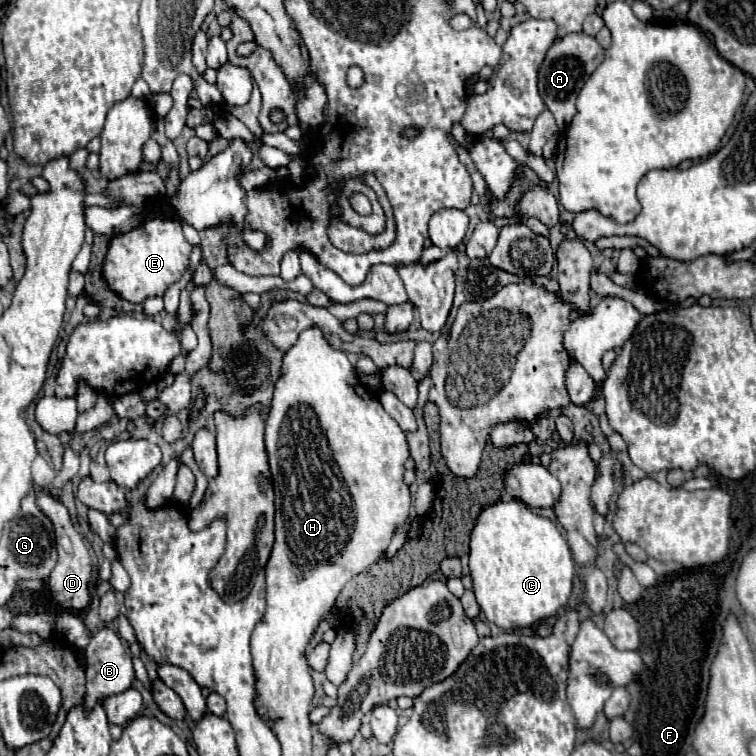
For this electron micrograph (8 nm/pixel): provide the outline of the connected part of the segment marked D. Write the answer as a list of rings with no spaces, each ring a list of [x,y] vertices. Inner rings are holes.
[[[35,489],[37,499],[39,499],[39,509],[51,519],[53,527],[55,527],[55,537],[57,537],[57,551],[59,551],[59,561],[57,567],[53,569],[53,573],[49,575],[49,593],[53,597],[53,601],[67,611],[75,611],[81,613],[89,607],[91,603],[91,595],[93,595],[93,565],[91,565],[91,557],[89,551],[83,543],[83,537],[77,533],[77,529],[73,527],[67,509],[63,507],[61,501],[55,501],[51,495],[43,493],[41,489]]]

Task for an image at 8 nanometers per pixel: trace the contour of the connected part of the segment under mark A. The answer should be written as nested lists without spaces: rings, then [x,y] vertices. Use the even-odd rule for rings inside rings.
[[[567,33],[559,41],[551,45],[547,51],[541,67],[539,67],[539,93],[545,103],[545,107],[553,113],[559,129],[567,129],[573,115],[575,115],[575,99],[589,79],[589,75],[601,65],[603,61],[603,49],[595,41],[595,37],[587,33]]]

